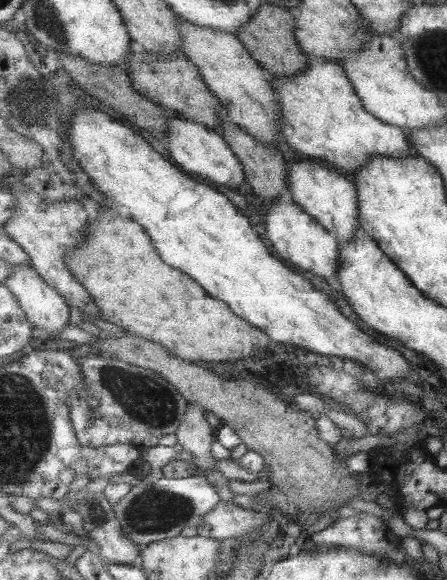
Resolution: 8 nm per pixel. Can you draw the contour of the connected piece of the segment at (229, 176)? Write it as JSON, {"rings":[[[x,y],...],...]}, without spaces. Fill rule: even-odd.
{"rings":[[[173,112],[169,116],[169,124],[171,131],[169,131],[169,137],[164,140],[168,143],[169,154],[174,163],[180,165],[184,171],[198,173],[214,183],[227,185],[234,189],[242,187],[242,183],[247,183],[244,167],[223,134],[218,135],[205,125],[198,122],[192,123]]]}

